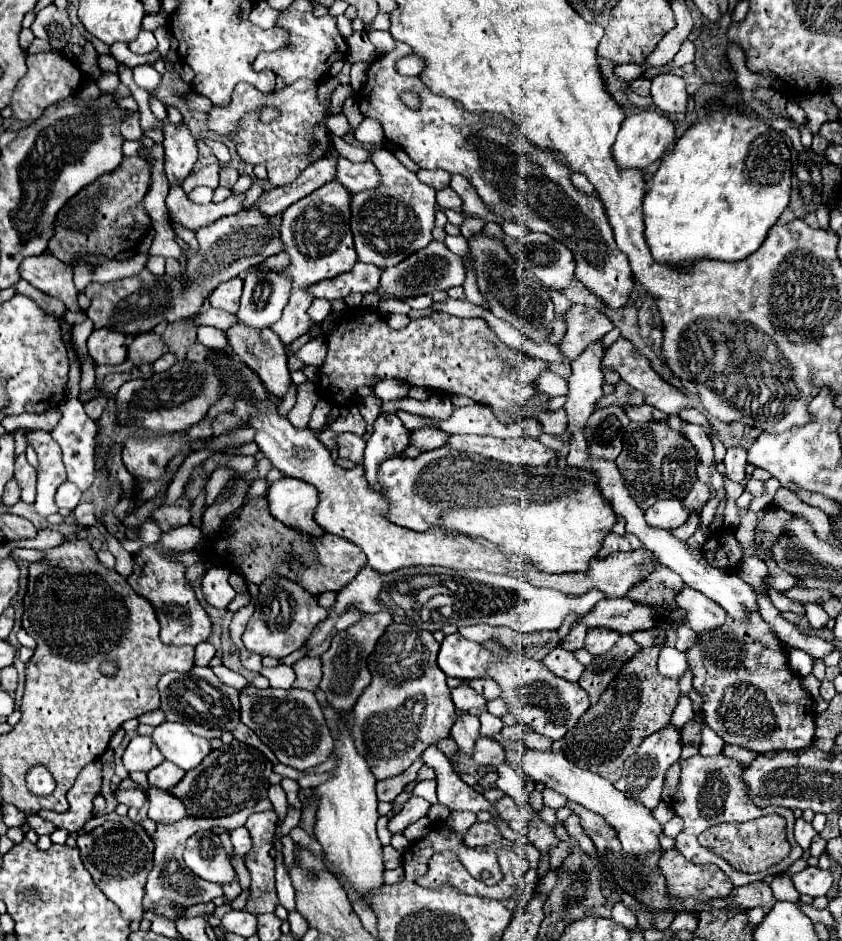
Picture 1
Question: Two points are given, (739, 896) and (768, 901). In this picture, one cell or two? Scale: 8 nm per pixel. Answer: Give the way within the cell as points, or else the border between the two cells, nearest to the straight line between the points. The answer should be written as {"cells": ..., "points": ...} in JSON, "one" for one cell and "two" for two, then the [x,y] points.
{"cells":"one","points":[[753,897]]}

